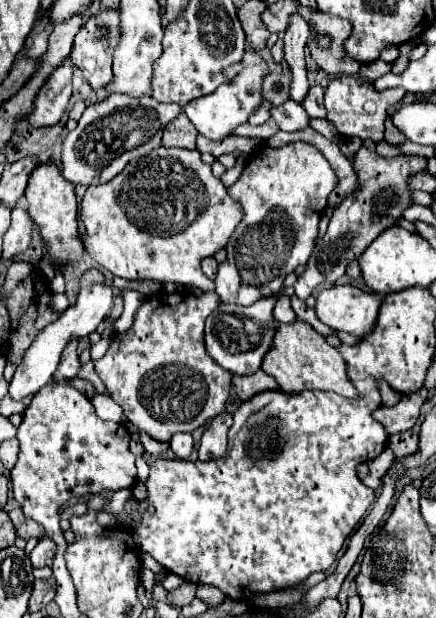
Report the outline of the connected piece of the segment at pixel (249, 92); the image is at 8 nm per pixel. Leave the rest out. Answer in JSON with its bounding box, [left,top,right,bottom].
[183,51,265,141]

